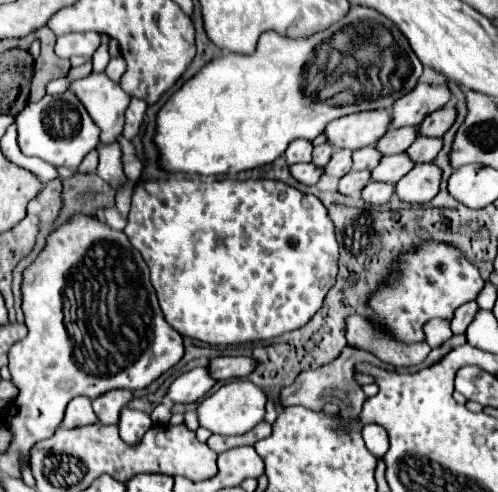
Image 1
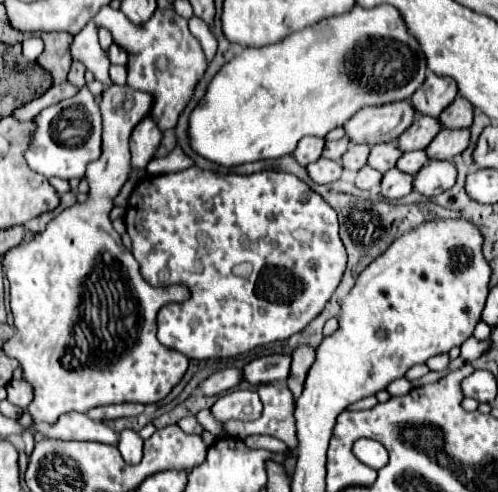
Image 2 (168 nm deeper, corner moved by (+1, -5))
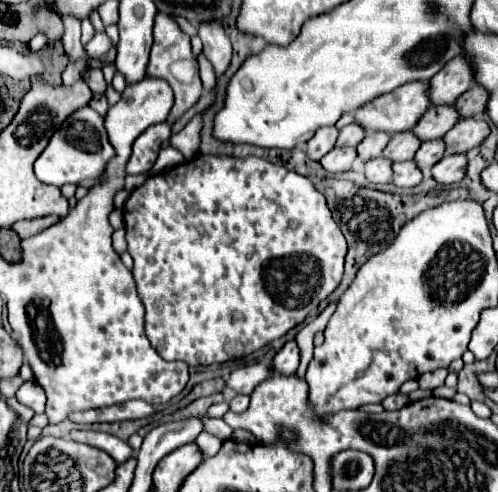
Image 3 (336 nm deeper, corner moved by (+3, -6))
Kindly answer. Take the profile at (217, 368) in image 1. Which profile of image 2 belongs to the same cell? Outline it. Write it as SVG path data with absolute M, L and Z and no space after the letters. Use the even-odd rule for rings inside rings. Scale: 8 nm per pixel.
M268 355L254 359L250 365L244 367L244 379L260 385L260 383L274 383L288 377L292 357L290 355Z

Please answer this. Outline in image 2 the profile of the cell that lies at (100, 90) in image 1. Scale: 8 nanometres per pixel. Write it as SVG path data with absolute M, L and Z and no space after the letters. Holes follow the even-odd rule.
M112 85L104 89L100 99L102 119L104 119L104 133L102 133L102 157L98 161L92 161L86 169L86 181L90 185L88 199L84 203L76 203L68 207L68 211L58 213L42 233L38 233L28 243L22 243L14 249L10 249L2 257L4 275L10 283L10 309L14 317L16 335L4 343L4 351L8 357L14 357L20 361L20 367L24 371L24 379L34 387L34 401L30 403L28 411L34 417L34 423L54 423L62 413L78 411L86 413L88 409L100 407L100 405L112 405L112 403L128 403L128 401L140 401L140 403L156 403L164 399L184 377L188 369L188 357L182 353L166 349L156 339L156 315L160 307L164 307L168 301L186 301L188 299L188 287L186 285L170 285L170 287L152 287L148 285L140 271L134 255L122 245L120 235L114 231L110 223L110 211L112 201L120 193L122 185L128 181L128 175L132 171L130 165L130 147L128 139L132 135L132 129L150 115L152 109L152 97L150 93L136 91L128 85ZM104 255L110 255L112 261L120 267L122 281L128 285L130 293L128 299L134 301L138 307L138 319L136 319L136 337L124 341L122 345L106 347L106 345L88 345L80 347L74 341L74 325L82 319L80 303L84 299L86 281L94 273L94 269L104 261Z

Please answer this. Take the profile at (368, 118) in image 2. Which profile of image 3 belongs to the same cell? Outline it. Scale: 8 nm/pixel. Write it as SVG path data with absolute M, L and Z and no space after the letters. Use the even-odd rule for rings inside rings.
M412 82L400 86L394 94L384 94L382 98L374 98L374 102L358 108L354 122L368 132L398 134L412 130L428 106L428 86Z

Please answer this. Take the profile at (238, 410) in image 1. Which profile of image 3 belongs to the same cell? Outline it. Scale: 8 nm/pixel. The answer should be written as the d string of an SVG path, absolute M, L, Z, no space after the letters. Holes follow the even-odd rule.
M236 394L236 396L228 402L230 410L232 410L232 412L236 412L236 414L246 412L246 410L248 410L248 404L250 404L250 398L248 398L248 396L244 396L244 394Z

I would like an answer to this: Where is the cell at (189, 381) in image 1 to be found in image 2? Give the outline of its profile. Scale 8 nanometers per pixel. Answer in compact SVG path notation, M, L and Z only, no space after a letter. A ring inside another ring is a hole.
M222 369L214 375L210 375L206 381L200 383L200 389L204 391L204 395L220 395L220 393L226 393L230 389L234 389L236 385L242 383L242 371L240 369Z

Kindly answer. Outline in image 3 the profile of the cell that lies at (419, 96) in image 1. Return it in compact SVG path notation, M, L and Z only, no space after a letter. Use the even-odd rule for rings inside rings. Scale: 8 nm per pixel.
M456 56L450 60L432 80L428 88L430 102L436 106L454 104L460 94L464 94L472 86L472 70L464 56Z

